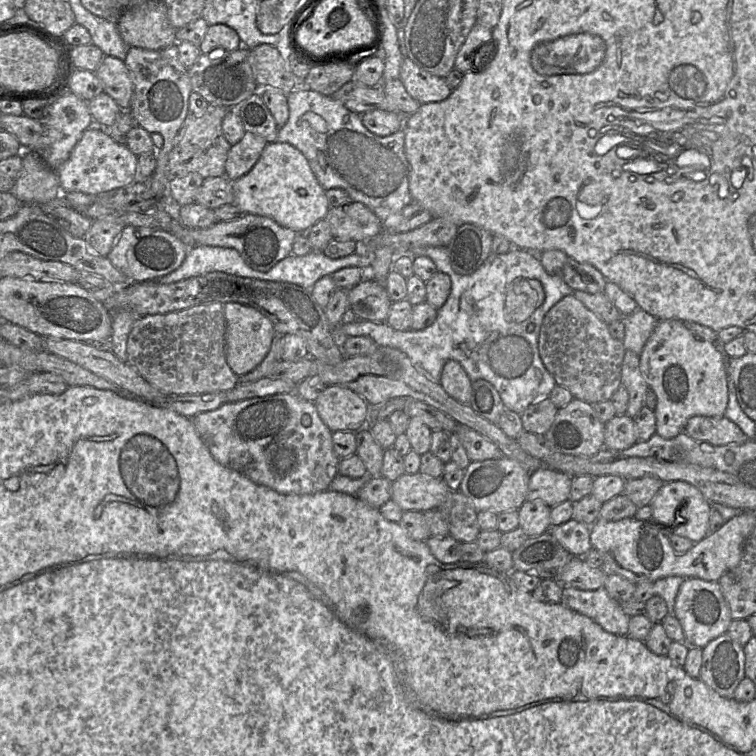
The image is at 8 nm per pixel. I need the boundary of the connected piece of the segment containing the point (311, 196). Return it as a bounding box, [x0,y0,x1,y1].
[233,141,330,234]

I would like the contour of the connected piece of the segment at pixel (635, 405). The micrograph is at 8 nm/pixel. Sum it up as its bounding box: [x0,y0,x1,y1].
[621,350,649,417]

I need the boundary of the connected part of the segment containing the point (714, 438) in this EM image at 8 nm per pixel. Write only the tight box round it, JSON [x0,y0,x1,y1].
[683,416,749,446]

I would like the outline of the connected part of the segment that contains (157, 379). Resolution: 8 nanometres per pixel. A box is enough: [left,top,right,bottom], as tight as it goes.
[127,302,239,395]

